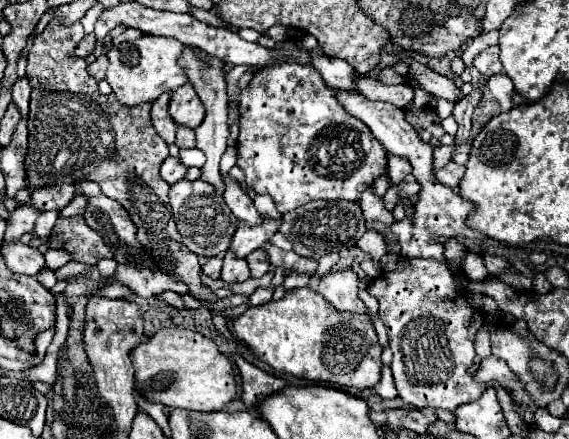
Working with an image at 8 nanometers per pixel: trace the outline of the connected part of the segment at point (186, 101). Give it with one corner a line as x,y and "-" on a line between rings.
185,84
171,94
169,114
175,118
175,124
187,128
197,128
203,122
205,108
201,106
201,100
191,84

